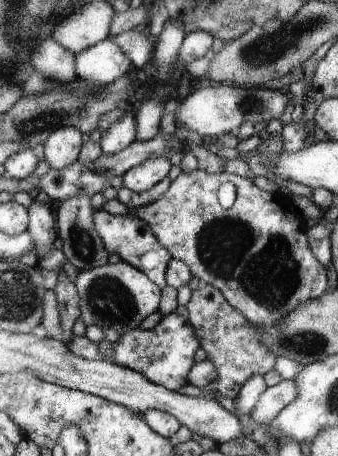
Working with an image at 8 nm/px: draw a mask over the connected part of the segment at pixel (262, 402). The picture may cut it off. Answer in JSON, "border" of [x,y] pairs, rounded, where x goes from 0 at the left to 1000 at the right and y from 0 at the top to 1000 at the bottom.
{"border":[[[837,833],[814,846],[793,849],[790,855],[763,873],[751,899],[740,904],[746,930],[799,932],[828,908],[831,901],[876,877],[882,851],[876,838],[864,833]]]}

